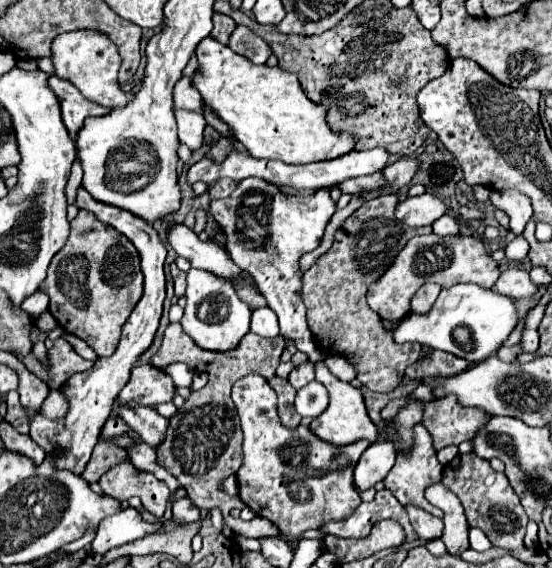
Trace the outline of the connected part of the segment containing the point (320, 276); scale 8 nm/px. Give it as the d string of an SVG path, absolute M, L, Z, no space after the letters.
M396 193L380 195L376 199L366 201L336 231L332 247L302 275L302 301L308 309L308 325L310 325L310 331L314 335L314 341L318 343L318 347L322 349L324 355L342 355L342 357L346 357L356 369L356 379L364 387L368 387L372 391L380 391L380 393L396 389L398 383L404 377L404 369L408 365L412 365L414 361L418 361L420 355L422 355L422 345L410 345L410 343L400 345L400 343L396 343L392 339L392 331L384 329L382 319L378 317L378 313L374 313L366 303L368 287L386 273L386 269L394 263L396 255L408 243L408 239L412 239L414 235L422 235L422 233L432 231L430 227L410 229L408 225L402 225L402 221L398 221L394 217L396 203L398 203Z

